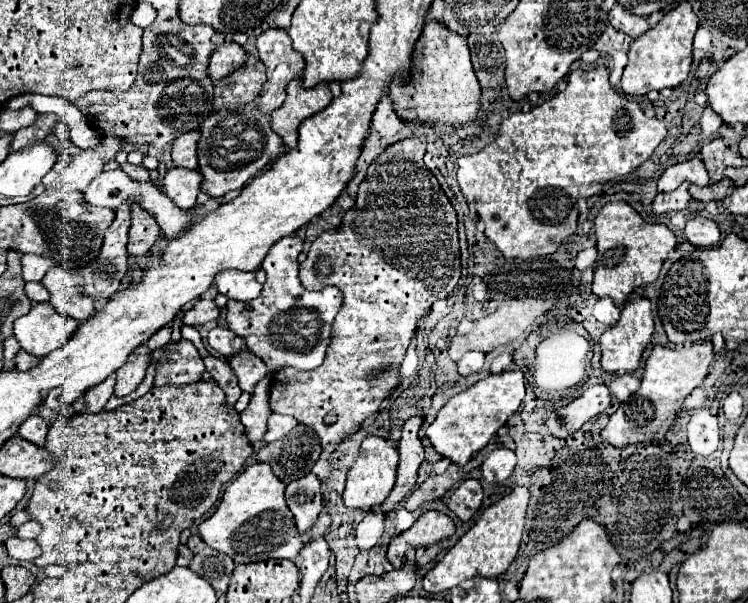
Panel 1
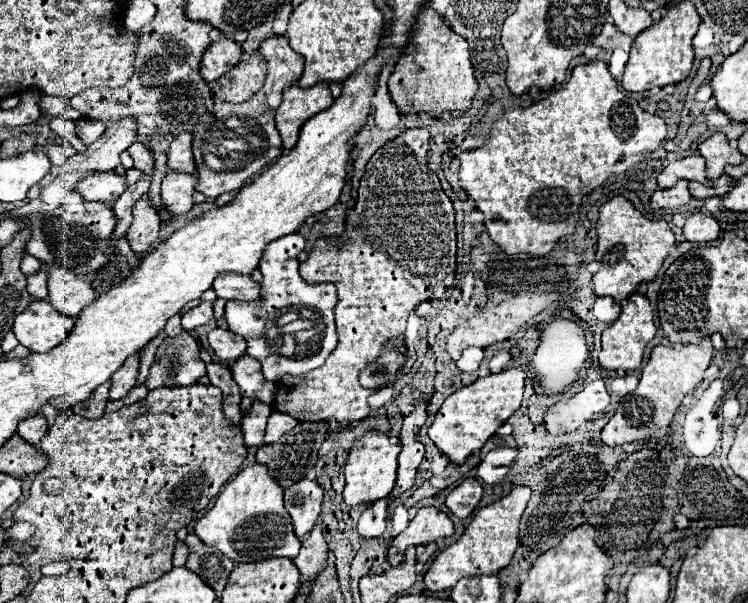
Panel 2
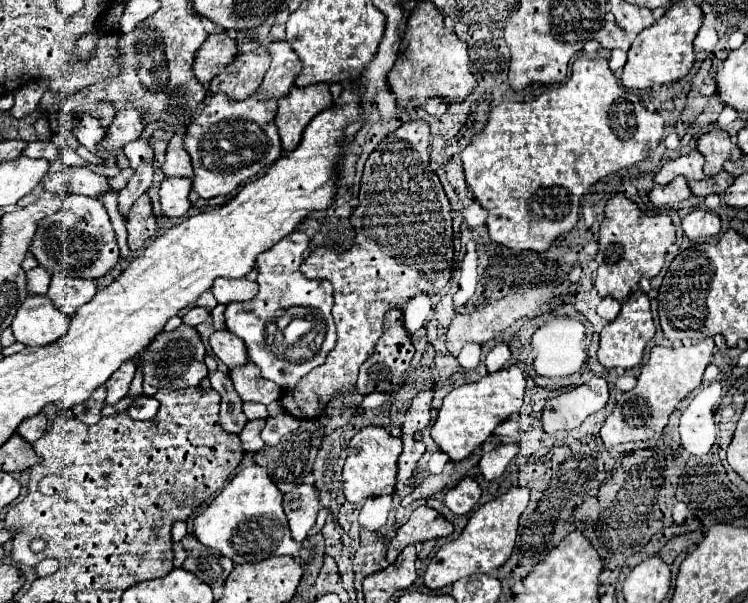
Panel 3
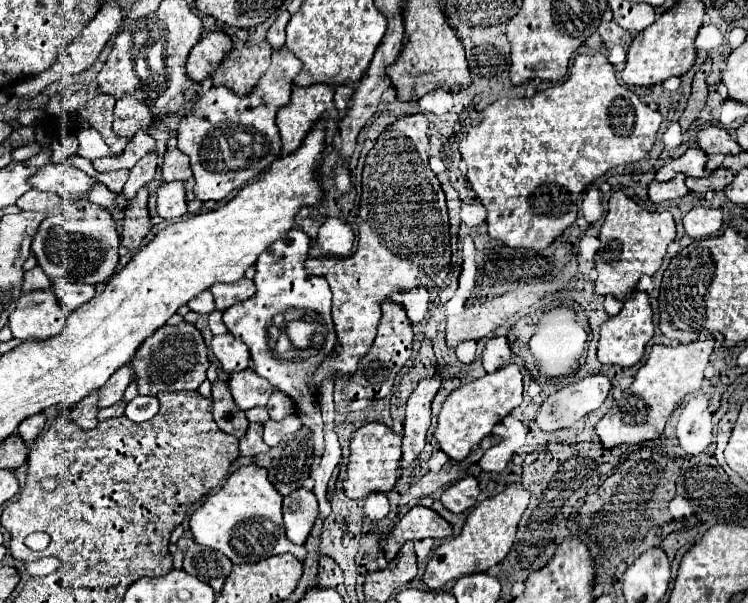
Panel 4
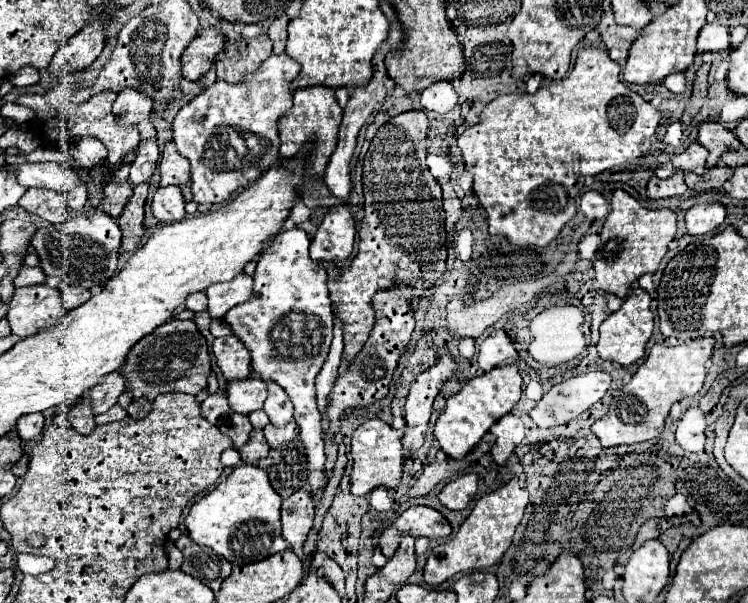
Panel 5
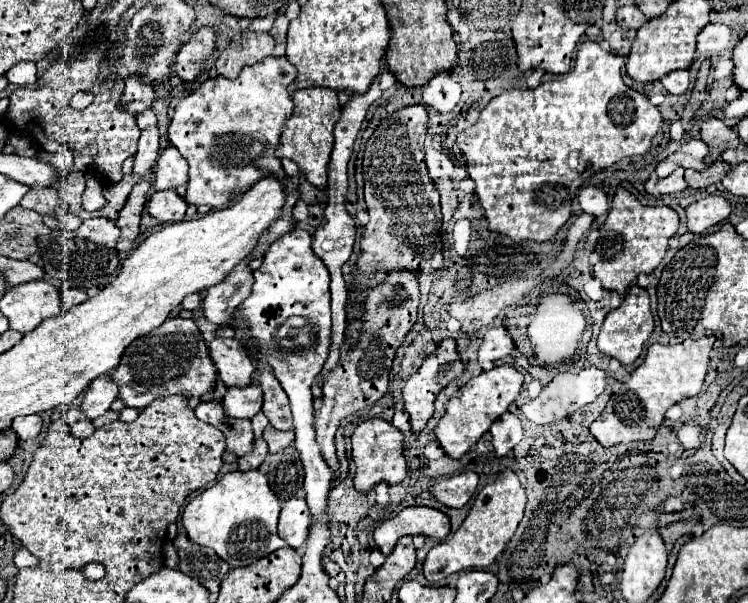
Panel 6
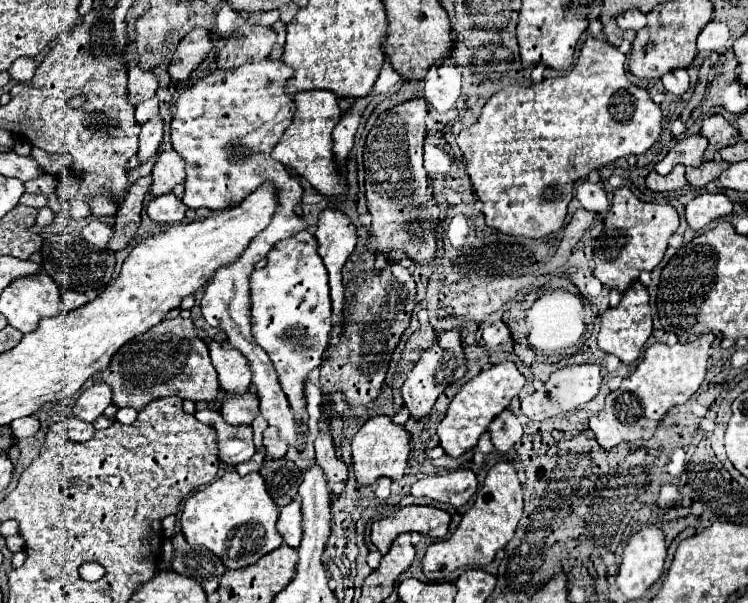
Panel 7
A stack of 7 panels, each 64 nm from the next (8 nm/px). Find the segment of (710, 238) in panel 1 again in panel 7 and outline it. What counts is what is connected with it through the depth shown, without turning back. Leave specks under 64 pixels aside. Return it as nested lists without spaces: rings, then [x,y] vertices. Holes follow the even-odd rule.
[[[698,194],[686,204],[686,222],[692,230],[702,230],[714,220],[728,216],[732,212],[732,202],[724,194]]]

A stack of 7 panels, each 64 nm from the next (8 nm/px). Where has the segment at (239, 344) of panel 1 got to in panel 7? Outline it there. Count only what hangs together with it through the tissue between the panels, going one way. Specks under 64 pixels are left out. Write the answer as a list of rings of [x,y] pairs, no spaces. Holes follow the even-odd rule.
[[[210,342],[208,346],[220,388],[226,394],[246,394],[250,390],[248,360],[244,360],[236,348],[230,348],[228,342]]]

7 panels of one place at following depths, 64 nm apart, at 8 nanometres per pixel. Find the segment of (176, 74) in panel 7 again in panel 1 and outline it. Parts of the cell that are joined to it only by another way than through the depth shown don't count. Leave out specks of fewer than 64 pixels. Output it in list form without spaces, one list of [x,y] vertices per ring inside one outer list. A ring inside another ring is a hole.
[[[224,42],[210,54],[210,62],[208,62],[210,80],[216,82],[216,80],[224,78],[226,74],[234,72],[236,68],[240,68],[246,62],[246,58],[248,58],[248,54],[244,52],[242,46],[234,44],[234,42]]]

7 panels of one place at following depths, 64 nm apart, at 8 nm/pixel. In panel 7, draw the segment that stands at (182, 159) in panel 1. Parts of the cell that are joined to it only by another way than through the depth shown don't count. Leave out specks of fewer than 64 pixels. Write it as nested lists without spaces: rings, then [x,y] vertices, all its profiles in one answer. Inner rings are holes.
[[[162,152],[152,170],[154,182],[150,186],[150,196],[162,196],[172,192],[176,184],[184,182],[184,160],[174,152]]]

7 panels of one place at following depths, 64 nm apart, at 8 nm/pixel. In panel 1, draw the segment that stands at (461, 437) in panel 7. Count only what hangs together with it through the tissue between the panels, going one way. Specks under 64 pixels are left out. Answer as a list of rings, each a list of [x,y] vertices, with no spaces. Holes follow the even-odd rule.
[[[510,370],[502,374],[490,374],[478,380],[474,386],[452,396],[438,412],[436,420],[426,428],[434,450],[444,458],[464,466],[476,452],[480,452],[500,426],[520,408],[524,400],[524,374],[520,370]]]

